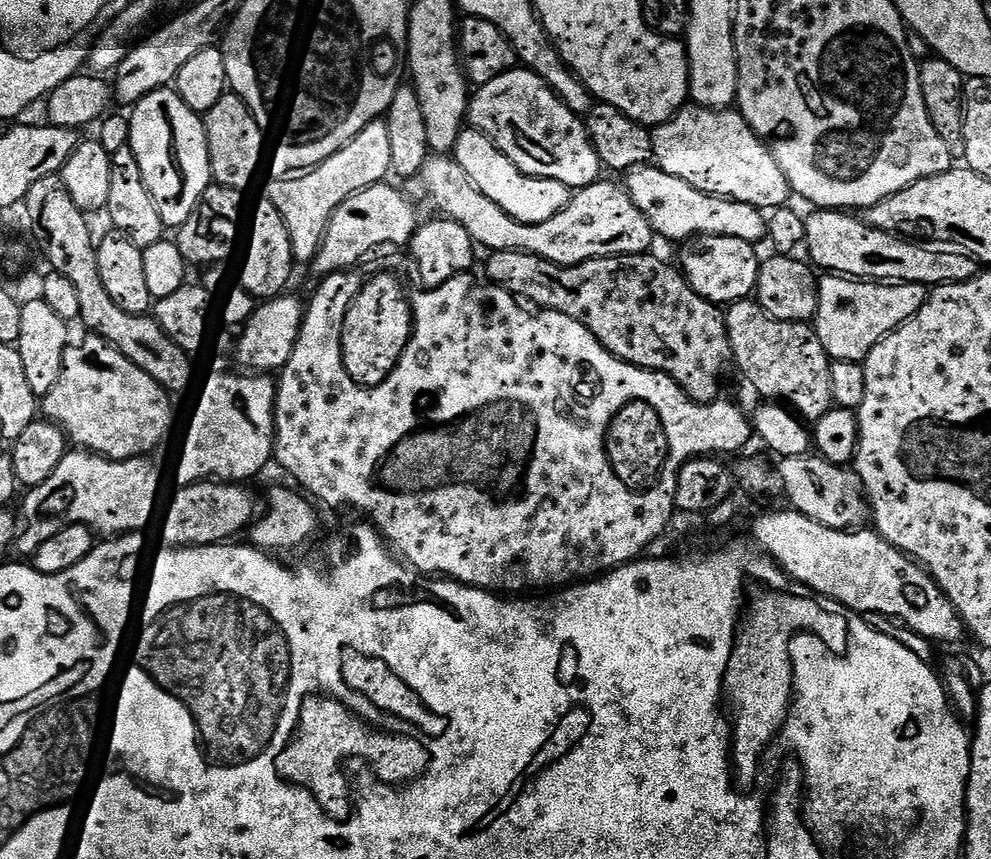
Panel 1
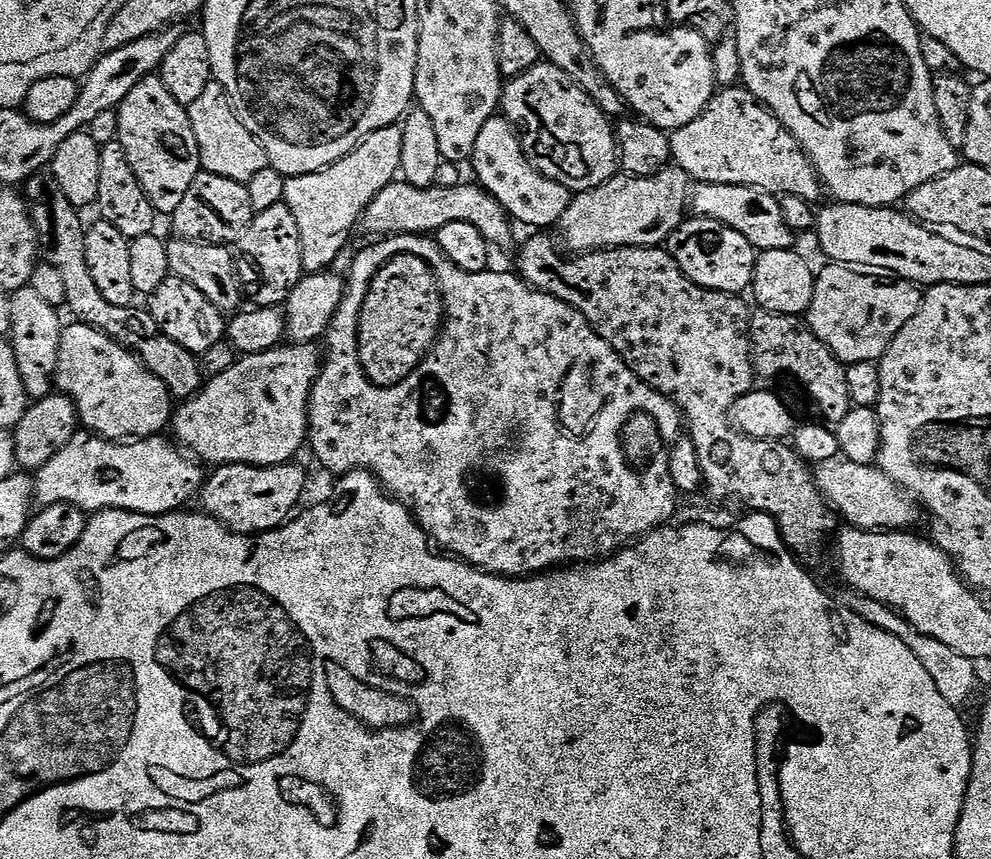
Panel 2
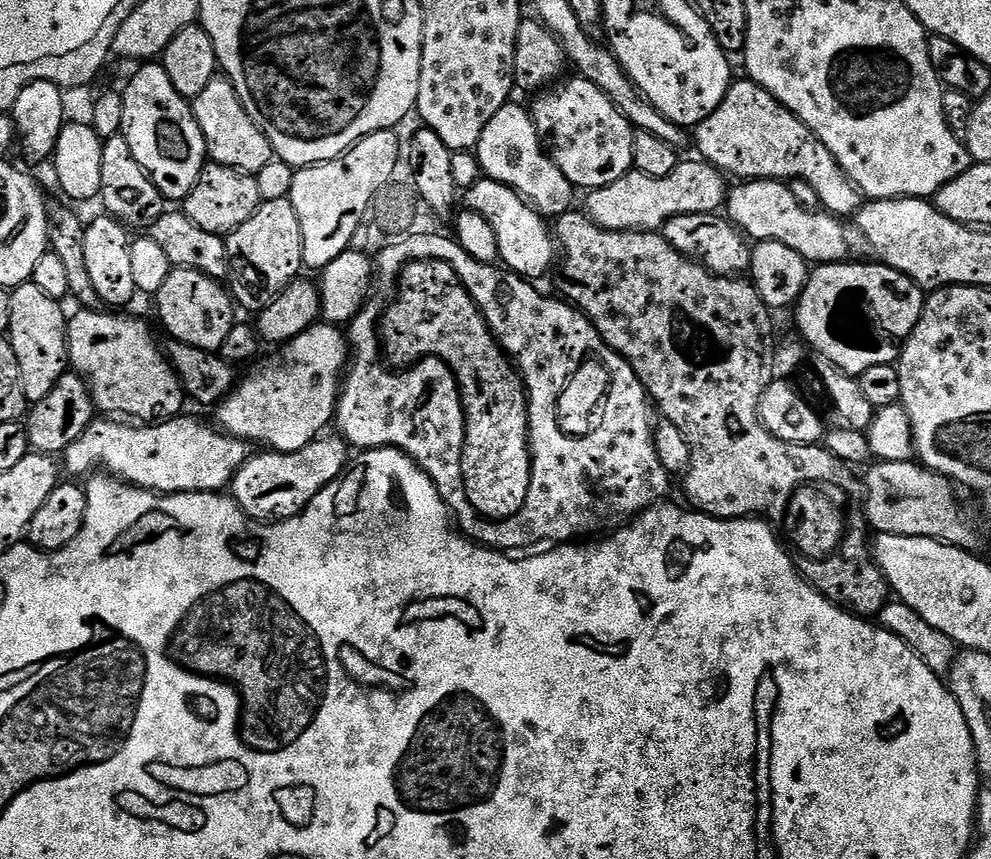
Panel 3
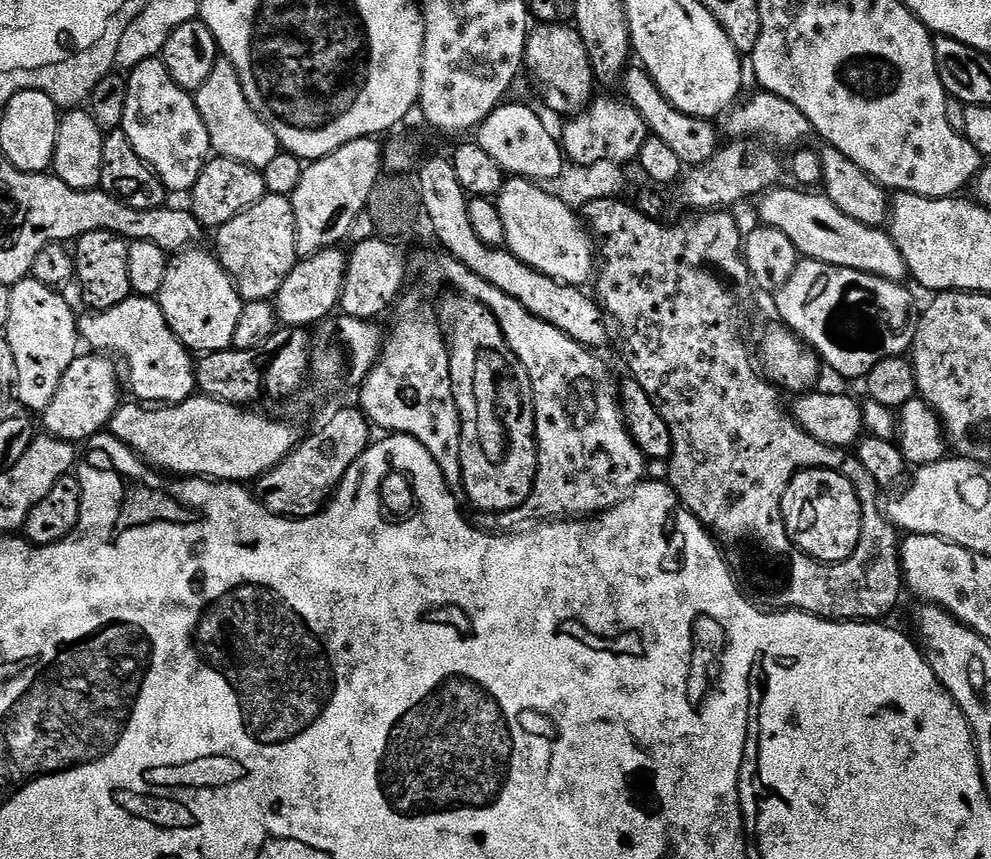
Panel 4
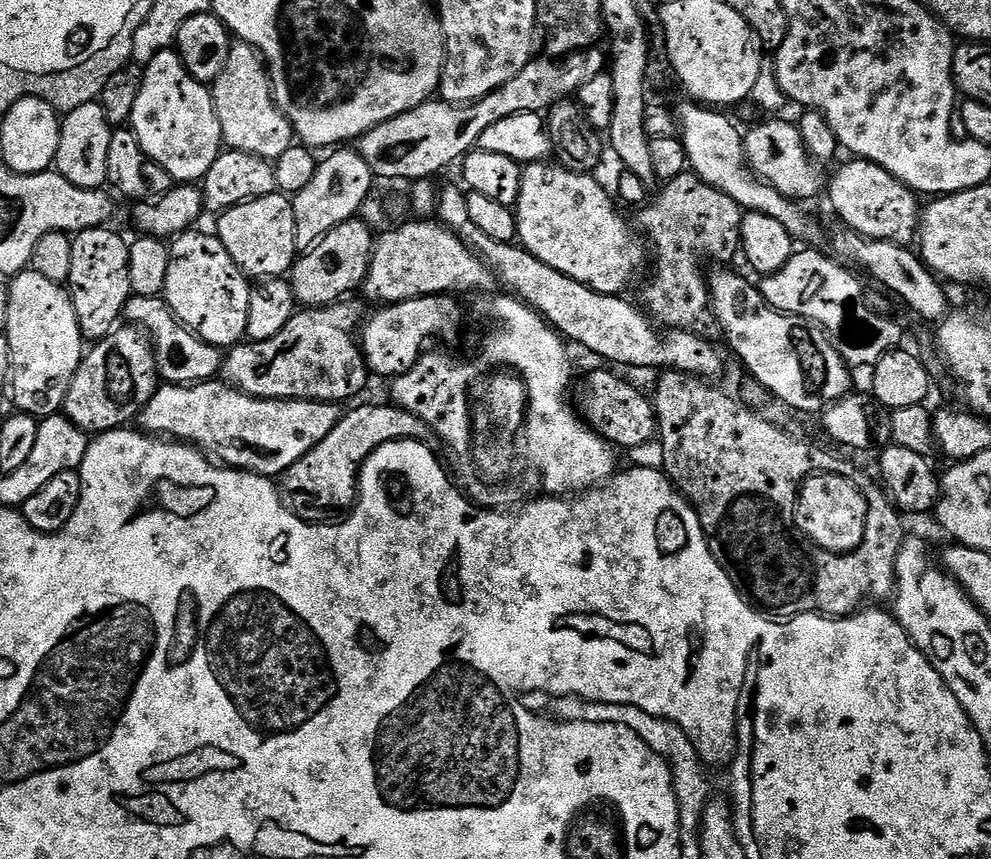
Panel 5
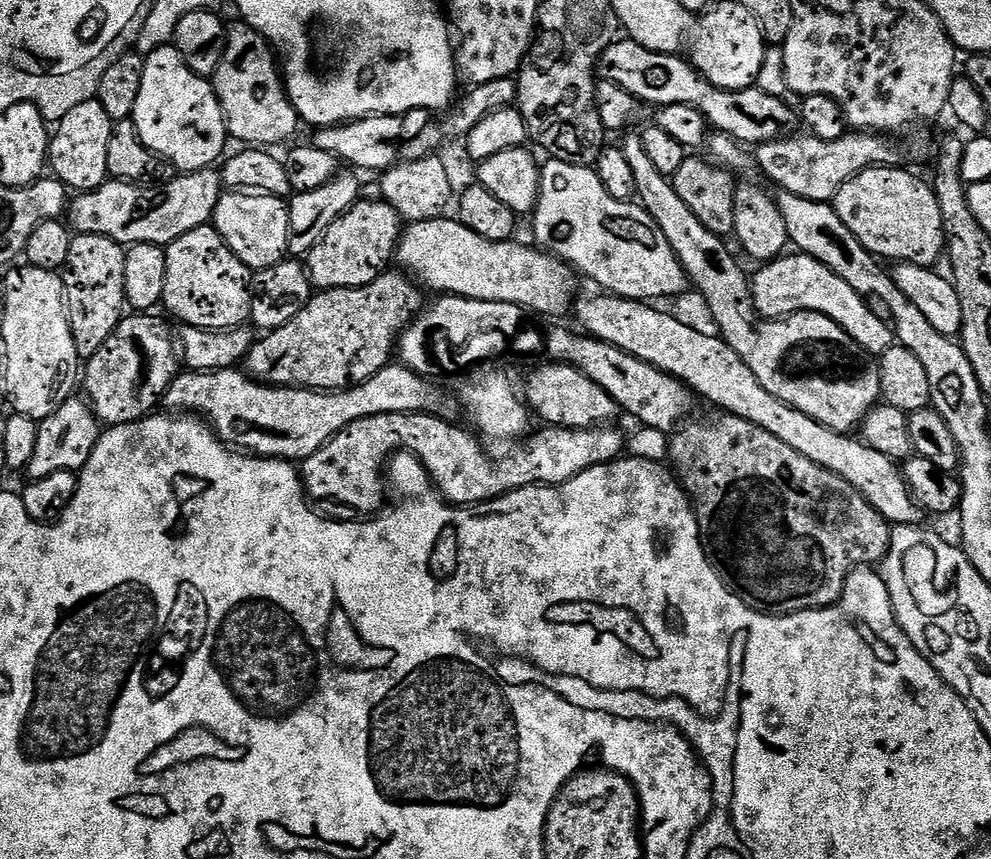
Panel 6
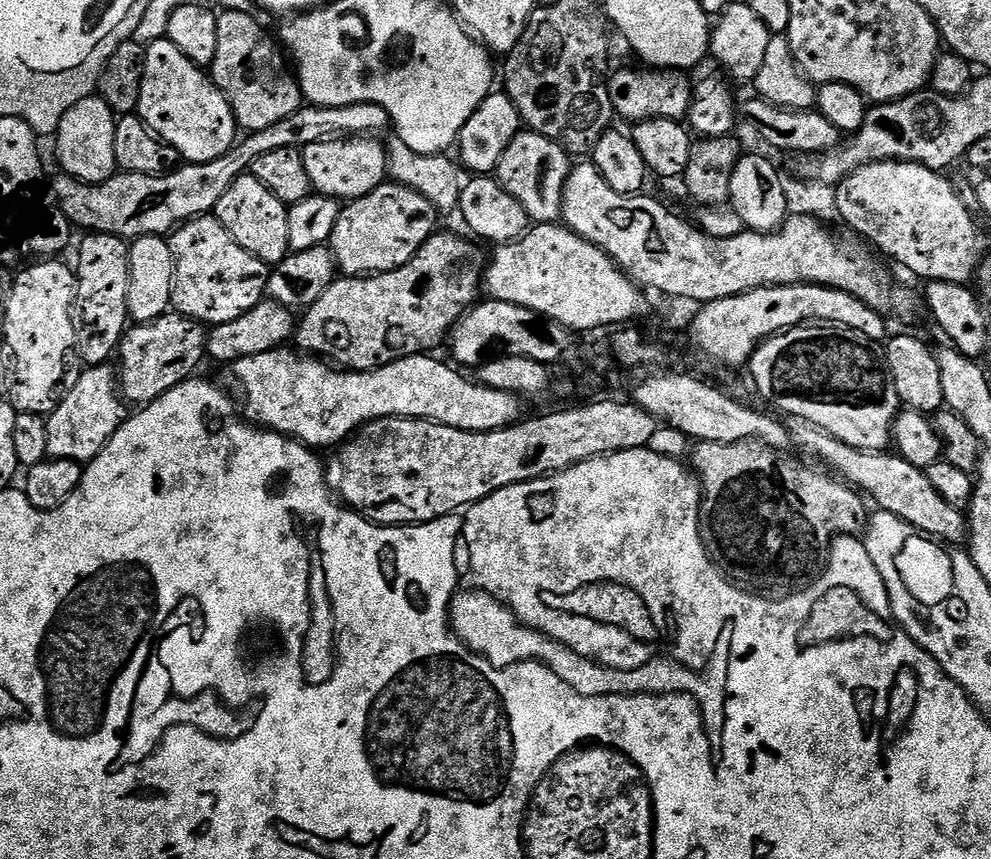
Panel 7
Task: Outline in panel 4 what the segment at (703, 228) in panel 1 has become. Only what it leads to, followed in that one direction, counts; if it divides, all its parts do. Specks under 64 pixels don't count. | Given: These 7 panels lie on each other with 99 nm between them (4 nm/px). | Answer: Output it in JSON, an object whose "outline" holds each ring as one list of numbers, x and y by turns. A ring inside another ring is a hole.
{"outline":[[777,186,759,197,759,223,765,228,782,230,782,234,794,242,801,257,835,268,858,270,883,280,904,282,909,279,906,258,883,227,871,228,842,214,842,210,838,210,838,206,834,206,834,202,830,202,830,198,819,191,801,190,796,186,784,187]]}

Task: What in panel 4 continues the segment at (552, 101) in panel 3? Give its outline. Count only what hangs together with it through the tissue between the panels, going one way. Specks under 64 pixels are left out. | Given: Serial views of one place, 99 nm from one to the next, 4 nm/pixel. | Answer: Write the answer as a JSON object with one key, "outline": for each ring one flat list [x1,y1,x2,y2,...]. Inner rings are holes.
{"outline":[[597,97,588,108,567,122,563,134,560,134,561,147,567,159,579,167,606,160,627,164,639,157,642,143,650,135,645,119,635,107,612,98]]}

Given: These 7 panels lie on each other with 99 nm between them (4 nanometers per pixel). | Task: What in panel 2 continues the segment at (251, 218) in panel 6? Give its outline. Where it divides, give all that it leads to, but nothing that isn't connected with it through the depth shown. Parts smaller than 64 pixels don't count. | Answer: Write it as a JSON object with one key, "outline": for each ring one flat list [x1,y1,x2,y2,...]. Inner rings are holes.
{"outline":[[283,202,270,206,270,210,262,210,253,215,250,226,234,245,234,255,236,272,240,275,244,295,258,308,283,305,306,275,298,222,294,222,290,206]]}

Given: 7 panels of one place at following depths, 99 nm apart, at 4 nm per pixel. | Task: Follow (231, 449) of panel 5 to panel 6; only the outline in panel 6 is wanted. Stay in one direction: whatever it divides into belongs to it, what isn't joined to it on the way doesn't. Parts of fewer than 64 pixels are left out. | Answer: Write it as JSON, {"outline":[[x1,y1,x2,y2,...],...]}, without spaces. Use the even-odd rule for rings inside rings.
{"outline":[[399,362,389,363,388,367,378,370,378,374,374,374,366,382,343,390,313,390,295,386,281,388,275,384,261,384,239,367,223,368,217,372,184,370,170,382,164,392,162,404,168,410,199,414,212,431,233,449,261,458,303,462,310,454,317,452,335,432,342,431,350,422,358,422,362,418,394,412,427,412,433,416,441,416,444,420,455,421,456,408,458,412,457,397,455,400,452,396,443,396,432,382,429,377,419,376,414,369,406,368]]}

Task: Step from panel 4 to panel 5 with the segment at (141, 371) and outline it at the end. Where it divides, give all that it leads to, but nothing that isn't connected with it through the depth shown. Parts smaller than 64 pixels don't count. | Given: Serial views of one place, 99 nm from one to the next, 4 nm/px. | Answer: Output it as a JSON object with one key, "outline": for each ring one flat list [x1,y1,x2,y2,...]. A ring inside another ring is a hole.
{"outline":[[134,294,126,302,123,319,129,325,139,326,148,333,156,349,156,366,161,381,170,384,201,384,203,380,217,379,222,368,221,349,208,344,180,323,167,300,160,296]]}

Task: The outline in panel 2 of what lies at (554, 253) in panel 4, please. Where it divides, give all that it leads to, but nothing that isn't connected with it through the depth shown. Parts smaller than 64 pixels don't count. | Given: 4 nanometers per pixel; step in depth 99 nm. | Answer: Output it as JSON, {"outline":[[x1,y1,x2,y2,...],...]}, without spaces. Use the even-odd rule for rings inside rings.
{"outline":[[403,182,387,184,364,211,359,227,373,232,373,237,383,238,395,236,397,233,435,234,442,226,450,226,450,222,470,222,470,226,478,226,478,230,488,239,489,245,510,247,513,225,508,213,485,188,480,187,479,183,471,183,461,182,453,188,419,188]]}

